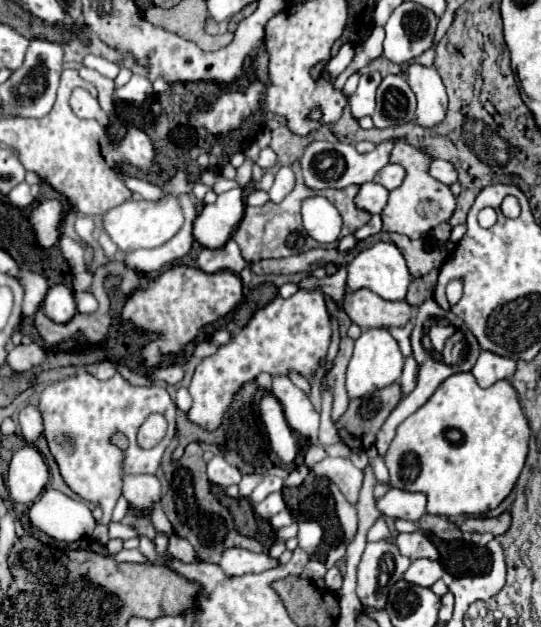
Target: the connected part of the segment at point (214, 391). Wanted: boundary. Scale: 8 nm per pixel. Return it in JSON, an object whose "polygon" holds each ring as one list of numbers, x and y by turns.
{"polygon":[[298,290,288,300,280,296,274,298,252,316,252,320,230,340,230,344,220,346,214,356,208,356,198,364,188,388,194,400,188,418,208,430,218,428,234,394,244,382,254,380,260,372,276,376,286,374,288,370,298,370,304,378,310,378,316,372,318,362,326,356,330,342,332,322,328,318,322,292]]}

